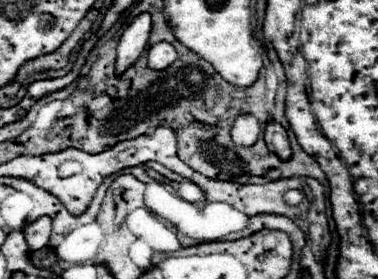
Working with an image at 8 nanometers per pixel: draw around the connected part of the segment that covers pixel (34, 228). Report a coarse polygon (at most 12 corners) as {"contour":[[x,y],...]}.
{"contour":[[41,217],[23,229],[31,251],[49,245],[51,219]]}

